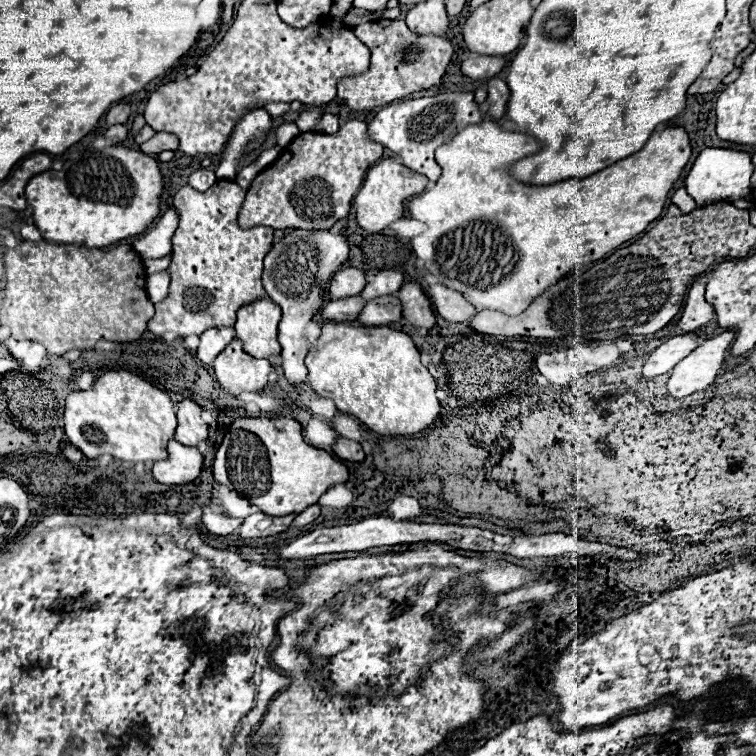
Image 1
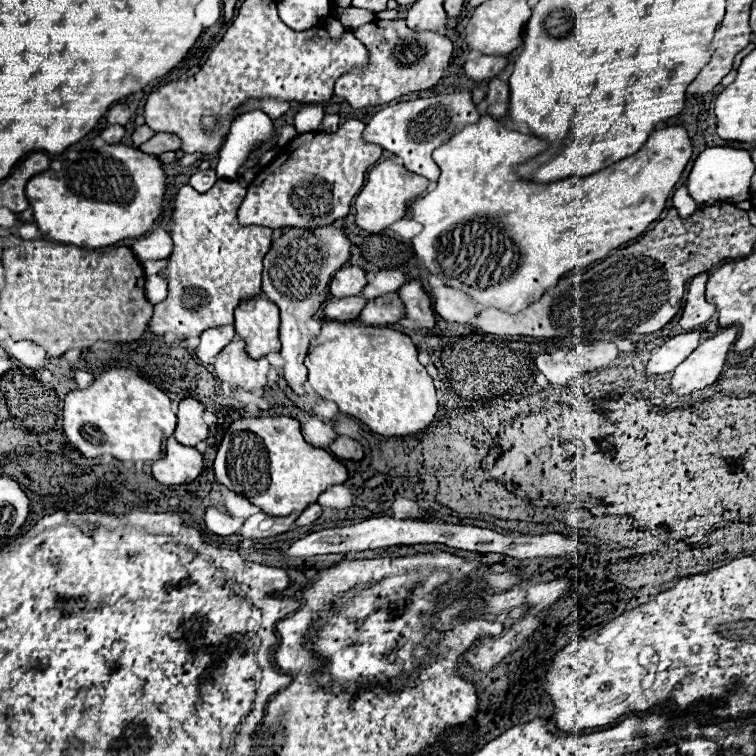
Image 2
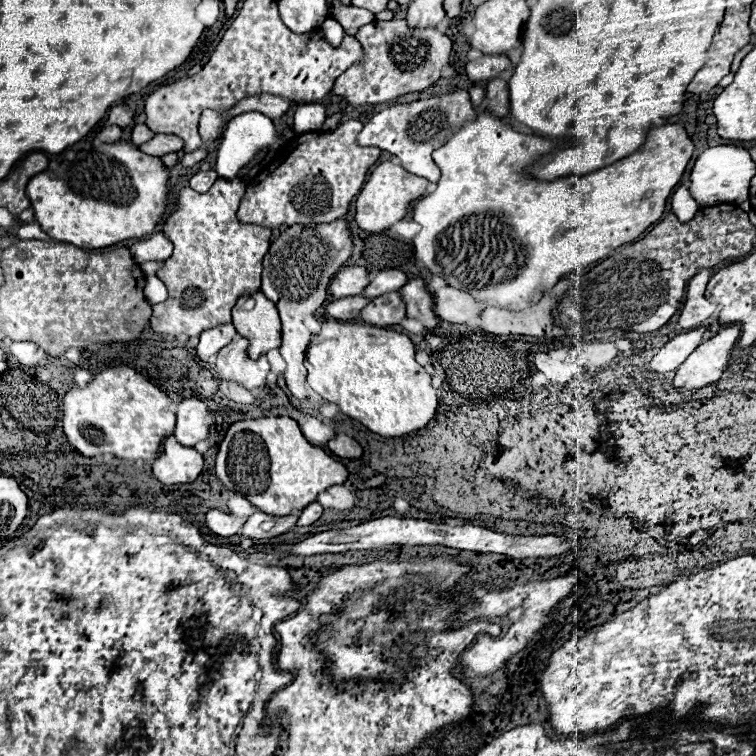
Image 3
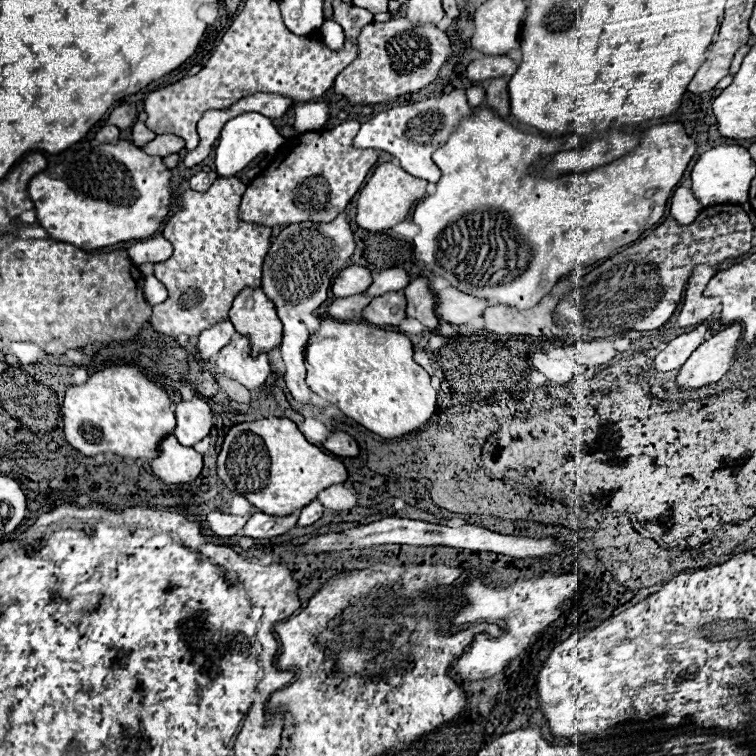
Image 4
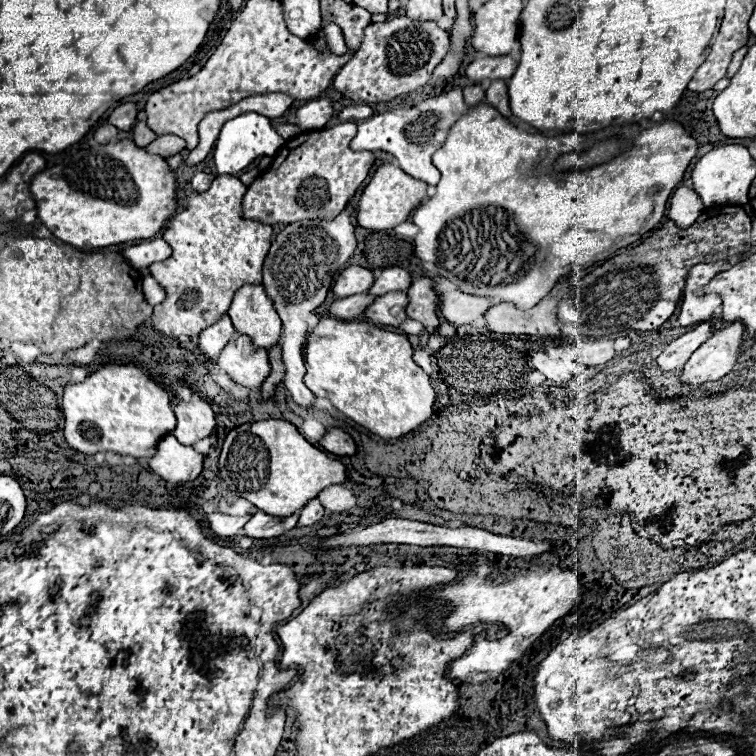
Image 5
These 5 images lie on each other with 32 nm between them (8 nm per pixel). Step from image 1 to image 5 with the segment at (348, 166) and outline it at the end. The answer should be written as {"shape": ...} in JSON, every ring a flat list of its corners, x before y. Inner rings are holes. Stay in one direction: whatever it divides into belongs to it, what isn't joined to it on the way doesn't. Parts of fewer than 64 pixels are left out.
{"shape":[[350,120,328,130,304,132,288,140,276,152,270,168,248,186,242,200,242,216,270,226,336,218,356,194,376,160,376,154,370,150,350,148,356,130,358,124]]}

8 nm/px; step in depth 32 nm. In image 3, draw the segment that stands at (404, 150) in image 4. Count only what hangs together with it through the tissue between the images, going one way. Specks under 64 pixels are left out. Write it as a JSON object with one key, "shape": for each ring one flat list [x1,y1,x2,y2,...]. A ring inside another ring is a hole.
{"shape":[[458,90,444,96,434,96,428,100,416,100,410,104,398,104,392,108,386,108,378,114,374,114,366,124,364,130,358,136,358,142,362,146,378,146,402,160,402,166,422,176,430,182,438,182,440,168,432,162,432,152,440,148,460,126,464,120,476,120,476,110,470,104,470,96,466,90]]}

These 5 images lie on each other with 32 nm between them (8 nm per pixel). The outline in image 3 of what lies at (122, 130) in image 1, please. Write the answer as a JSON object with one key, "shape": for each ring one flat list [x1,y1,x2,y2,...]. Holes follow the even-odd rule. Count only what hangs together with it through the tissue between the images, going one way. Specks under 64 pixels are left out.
{"shape":[[106,126,106,128,98,134,98,138,100,138,102,142,118,142,120,136,122,136,122,128,118,128,118,126]]}

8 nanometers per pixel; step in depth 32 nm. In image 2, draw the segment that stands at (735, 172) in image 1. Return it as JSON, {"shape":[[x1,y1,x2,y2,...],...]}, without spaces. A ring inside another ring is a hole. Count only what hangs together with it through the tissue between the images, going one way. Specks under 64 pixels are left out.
{"shape":[[706,148,694,160,694,166,688,174,688,192,698,204,716,204,716,202,742,202,750,196,750,178,754,174,754,164,746,150,736,148]]}

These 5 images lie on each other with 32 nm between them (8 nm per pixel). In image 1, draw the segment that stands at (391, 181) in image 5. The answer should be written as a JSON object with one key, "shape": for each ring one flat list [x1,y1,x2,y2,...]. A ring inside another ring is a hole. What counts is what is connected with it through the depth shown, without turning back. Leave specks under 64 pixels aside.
{"shape":[[394,158,380,160,366,172,364,184,360,186,360,190,354,198,356,222,368,232,384,230,388,224,392,224,404,216,406,200,420,194,426,188,426,184,428,184,428,178,424,178,422,174,416,174,414,170,408,170,404,164,398,164]]}

